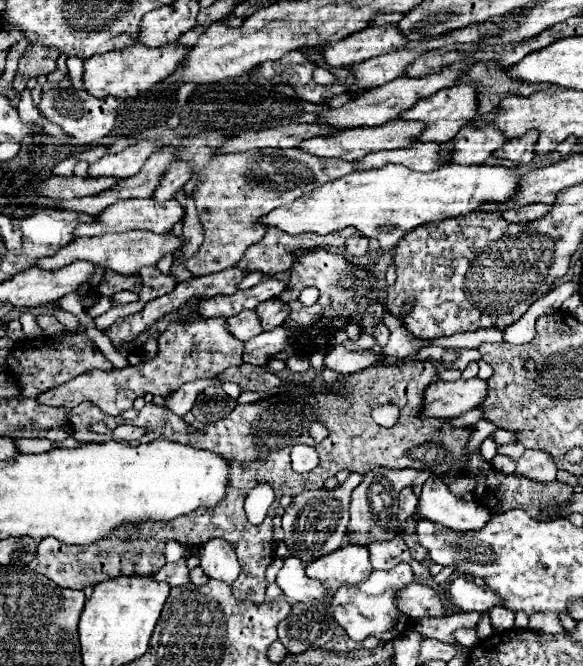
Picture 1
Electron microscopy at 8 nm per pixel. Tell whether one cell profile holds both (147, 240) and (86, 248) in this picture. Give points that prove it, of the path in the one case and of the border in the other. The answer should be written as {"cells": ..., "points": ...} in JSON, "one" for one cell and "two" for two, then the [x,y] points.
{"cells":"one","points":[[144,242]]}

